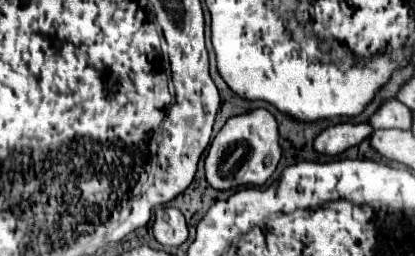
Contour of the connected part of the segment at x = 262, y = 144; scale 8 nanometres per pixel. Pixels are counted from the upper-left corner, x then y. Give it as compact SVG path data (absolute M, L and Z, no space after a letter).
M252 109L234 115L214 137L206 155L206 179L214 189L230 189L238 185L264 185L282 157L280 131L268 109Z

